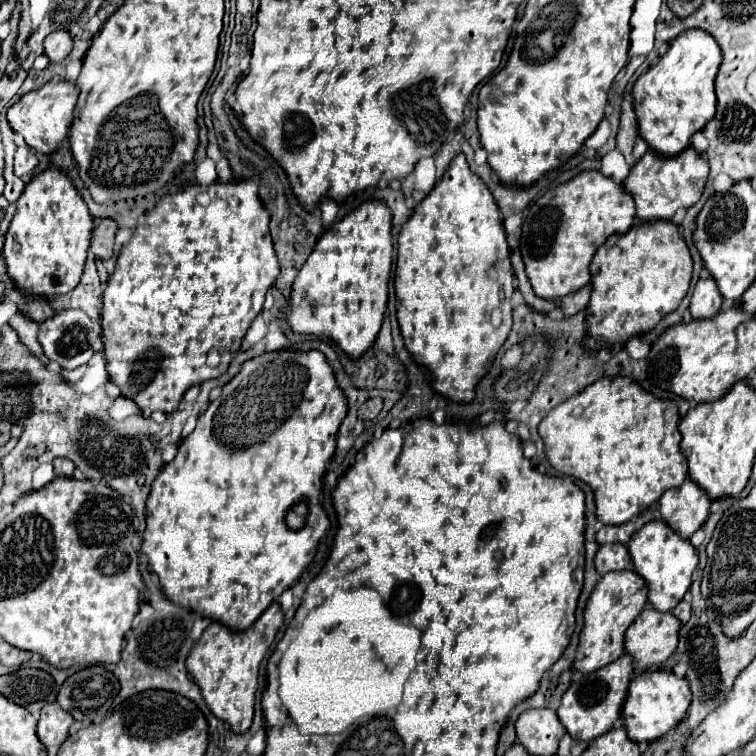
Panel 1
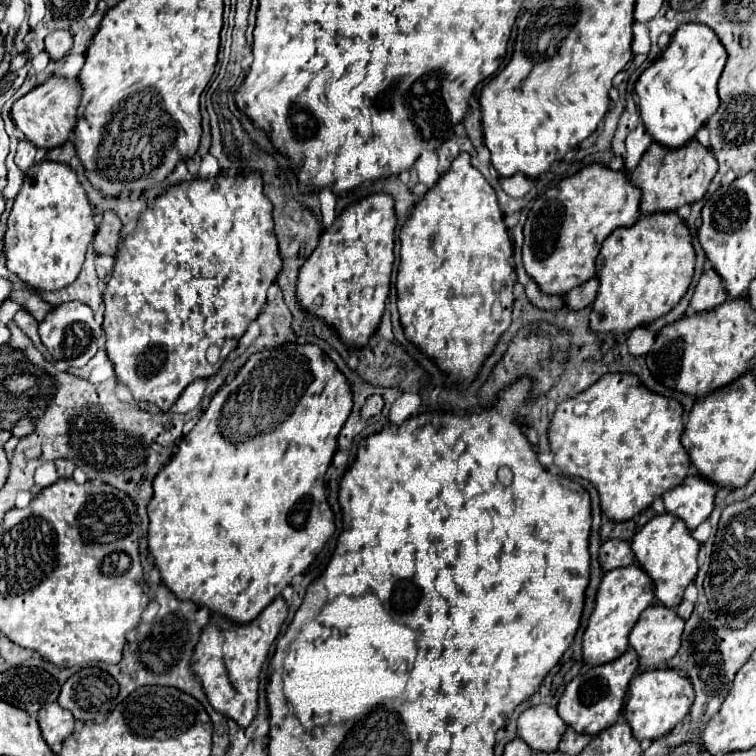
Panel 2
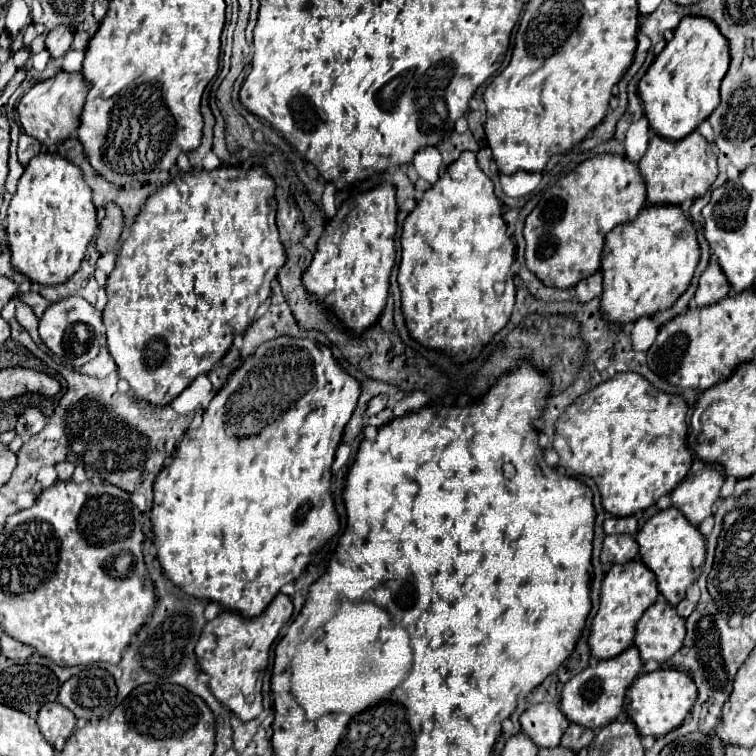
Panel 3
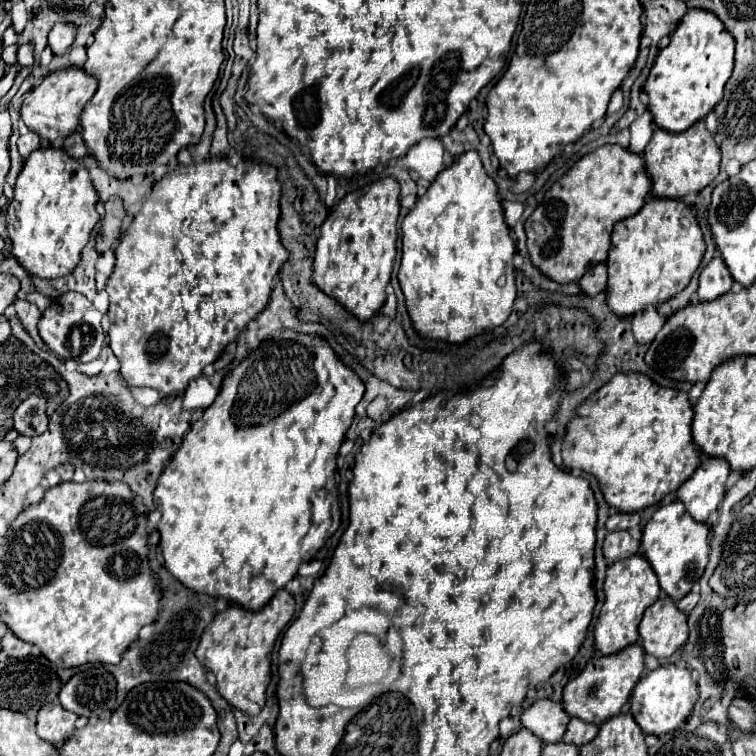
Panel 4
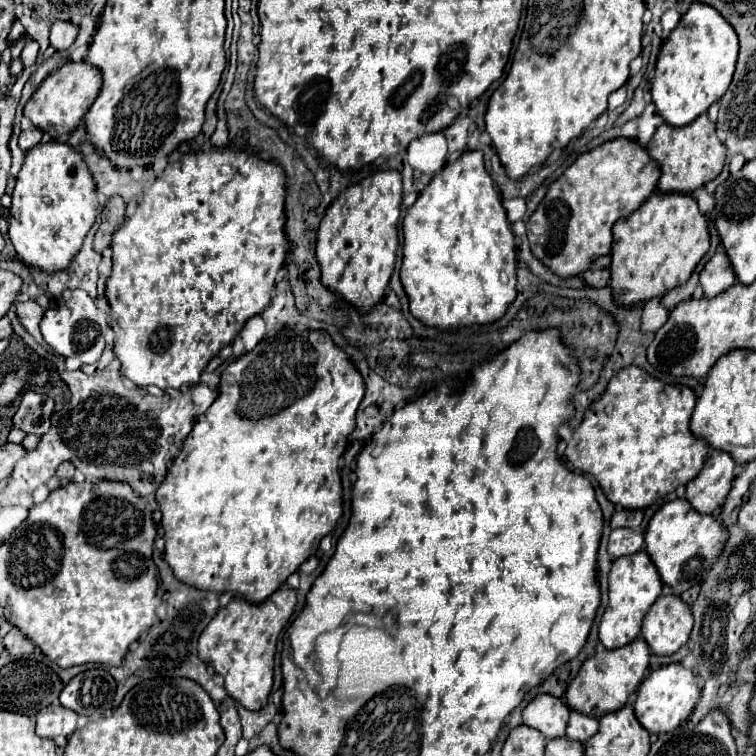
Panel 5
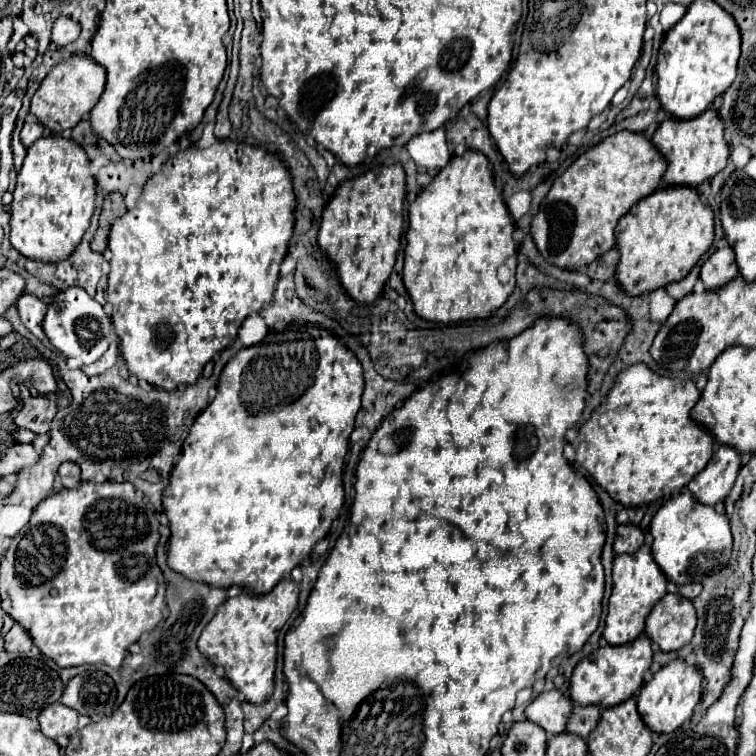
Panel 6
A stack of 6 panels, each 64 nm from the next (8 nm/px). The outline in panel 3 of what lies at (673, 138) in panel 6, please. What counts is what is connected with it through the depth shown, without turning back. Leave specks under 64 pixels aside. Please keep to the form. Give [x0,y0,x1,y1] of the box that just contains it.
[638,130,718,204]

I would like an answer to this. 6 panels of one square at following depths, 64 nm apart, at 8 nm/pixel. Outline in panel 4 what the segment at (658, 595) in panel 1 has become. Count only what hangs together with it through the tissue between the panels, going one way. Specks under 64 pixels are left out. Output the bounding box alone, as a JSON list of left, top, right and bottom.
[640,500,712,600]

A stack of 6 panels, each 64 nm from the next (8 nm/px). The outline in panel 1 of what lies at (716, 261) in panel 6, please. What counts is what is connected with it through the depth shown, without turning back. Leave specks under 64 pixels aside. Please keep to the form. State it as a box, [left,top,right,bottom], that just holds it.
[690,278,724,318]

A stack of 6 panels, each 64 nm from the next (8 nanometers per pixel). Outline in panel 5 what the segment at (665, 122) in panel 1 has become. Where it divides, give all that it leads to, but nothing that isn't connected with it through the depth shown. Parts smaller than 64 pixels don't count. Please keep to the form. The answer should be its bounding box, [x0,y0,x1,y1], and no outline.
[652,2,738,126]

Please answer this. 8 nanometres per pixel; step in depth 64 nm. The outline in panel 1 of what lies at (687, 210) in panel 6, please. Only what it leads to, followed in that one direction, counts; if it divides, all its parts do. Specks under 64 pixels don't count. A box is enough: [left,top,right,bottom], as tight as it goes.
[586,222,692,352]

